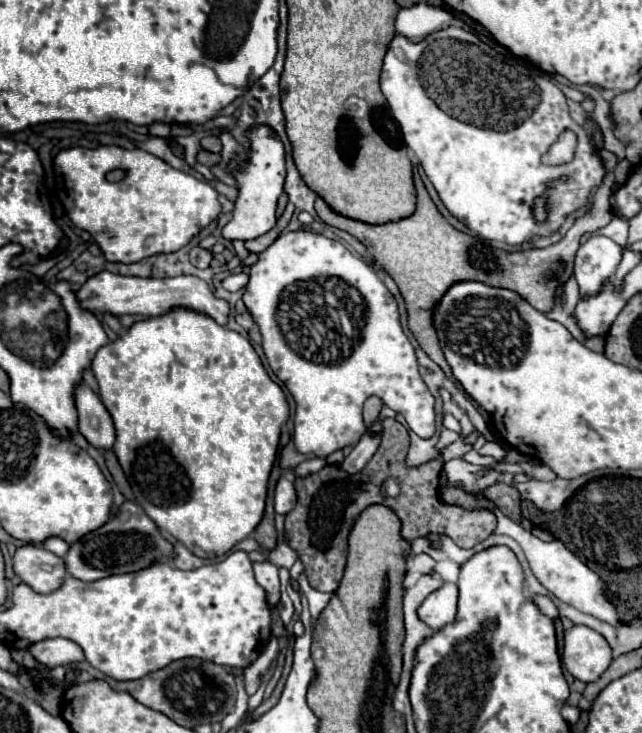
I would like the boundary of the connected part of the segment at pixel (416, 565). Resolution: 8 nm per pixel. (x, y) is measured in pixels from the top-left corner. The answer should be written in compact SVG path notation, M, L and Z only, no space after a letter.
M421 553L421 555L415 555L407 561L407 573L419 573L419 575L425 575L425 573L433 573L433 567L435 567L435 561Z

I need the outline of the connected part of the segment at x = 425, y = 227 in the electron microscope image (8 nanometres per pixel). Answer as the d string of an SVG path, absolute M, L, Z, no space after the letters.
M605 149L599 151L599 155L605 163L607 175L593 197L591 213L585 217L579 217L559 243L549 245L545 249L531 247L529 251L501 251L501 249L491 247L483 239L475 239L471 235L457 231L437 211L437 207L431 201L417 171L415 171L417 211L411 217L395 221L395 223L385 223L385 225L367 225L367 223L359 223L359 221L333 213L329 209L329 205L323 201L323 221L327 225L343 229L349 235L353 235L355 239L359 239L369 249L369 253L375 257L375 261L395 279L395 283L401 289L401 295L407 301L411 333L417 337L421 349L445 373L451 373L451 369L441 353L437 333L433 331L433 305L437 305L437 301L441 301L441 297L445 295L445 289L449 289L449 285L455 285L457 281L481 281L489 287L501 287L501 289L515 291L523 299L527 299L537 311L549 313L555 303L557 287L565 285L567 279L573 275L573 261L575 261L575 253L579 249L579 237L583 233L593 233L593 231L605 227L613 217L613 209L609 205L609 195L611 195L611 187L615 183L613 169L617 165L617 157L615 157L615 153L605 151Z

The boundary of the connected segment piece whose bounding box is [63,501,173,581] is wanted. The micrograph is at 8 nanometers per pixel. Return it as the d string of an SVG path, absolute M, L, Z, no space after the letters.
M125 501L113 519L109 519L103 527L95 529L93 533L87 533L79 541L75 541L69 547L63 561L67 573L73 575L75 579L97 581L115 573L139 571L151 565L151 561L167 559L171 555L173 555L173 545L161 537L157 525L147 517L147 513L139 505Z

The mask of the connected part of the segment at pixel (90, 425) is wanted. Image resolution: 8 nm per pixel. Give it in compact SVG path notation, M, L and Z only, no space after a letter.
M83 381L75 385L73 391L75 407L79 415L79 433L97 449L111 449L115 443L115 429L113 421L101 405L101 399L97 393L93 393Z

